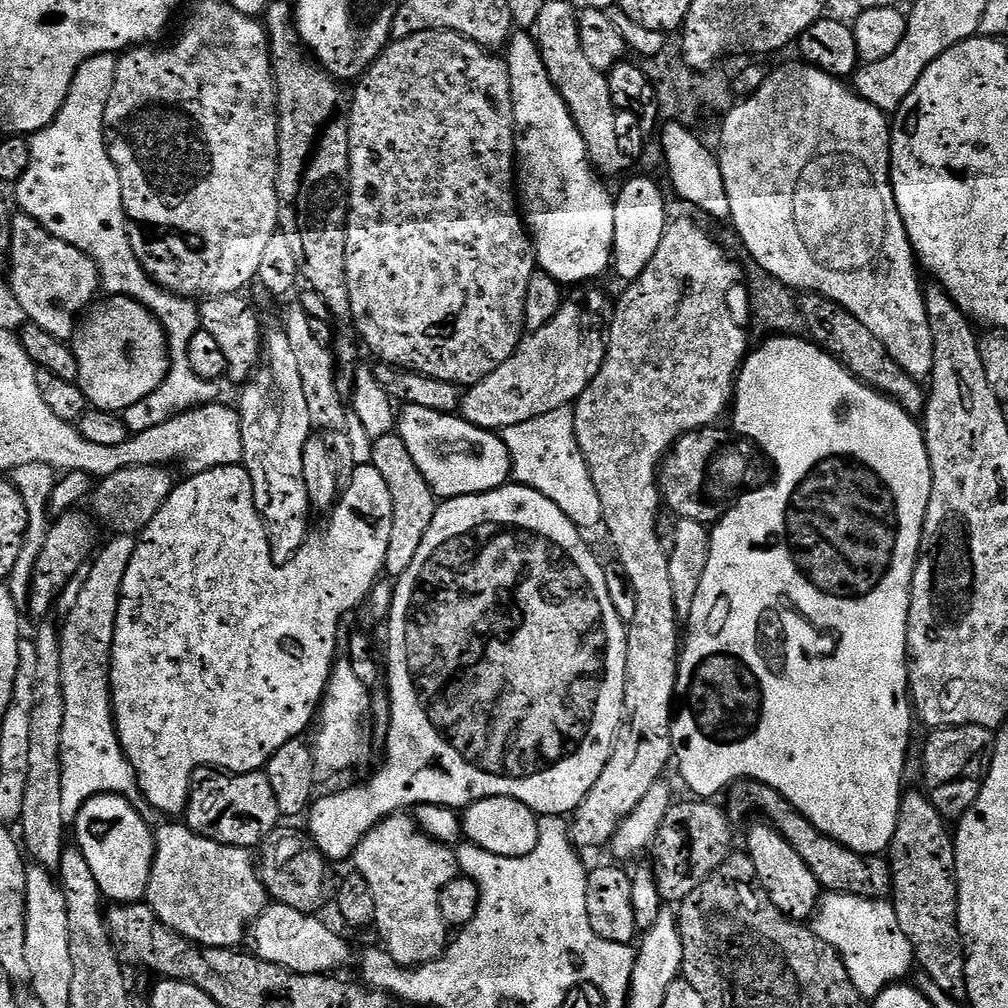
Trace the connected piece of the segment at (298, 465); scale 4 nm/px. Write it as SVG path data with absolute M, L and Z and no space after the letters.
M276 326L273 332L270 330L264 332L262 363L248 377L239 392L238 411L244 455L242 466L250 474L250 482L254 486L254 502L258 514L264 520L264 528L268 531L272 560L276 564L287 564L310 536L310 531L308 532L310 505L306 494L306 482L302 478L302 450L306 450L306 442L313 436L314 429L310 422L310 409L306 407L302 378L298 378L298 361L283 327Z

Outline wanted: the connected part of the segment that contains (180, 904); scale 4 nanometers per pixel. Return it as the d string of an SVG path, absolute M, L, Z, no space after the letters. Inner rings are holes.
M165 822L155 829L156 857L148 883L146 903L170 930L179 936L201 944L204 948L236 948L246 940L246 929L257 920L270 903L270 897L260 880L258 860L249 849L219 844L190 830L184 822Z

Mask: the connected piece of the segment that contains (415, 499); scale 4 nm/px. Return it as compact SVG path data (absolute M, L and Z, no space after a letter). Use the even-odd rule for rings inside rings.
M397 434L378 437L371 441L372 456L370 463L376 467L378 474L386 482L390 490L390 502L394 510L394 518L390 522L390 543L386 545L386 562L384 572L389 577L399 578L410 570L410 562L418 555L418 546L422 546L422 538L426 538L426 530L430 530L430 522L434 522L434 514L438 507L438 499L432 492L422 471L414 464L406 443Z

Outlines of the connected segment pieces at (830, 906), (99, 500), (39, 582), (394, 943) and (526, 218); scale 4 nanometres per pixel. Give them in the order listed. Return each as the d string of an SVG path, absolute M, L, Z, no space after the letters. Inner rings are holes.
M837 892L825 895L816 909L814 931L818 938L822 938L822 942L834 946L854 982L854 990L858 990L858 994L862 994L869 1002L883 994L889 986L903 981L907 977L904 975L914 968L912 943L906 934L902 934L902 926L898 926L898 914L887 899L867 900L861 896L843 896Z
M147 464L146 466L134 466L123 468L114 474L103 477L95 485L90 497L90 505L96 511L95 519L120 538L132 538L144 531L146 526L162 510L166 498L170 498L174 487L174 479L167 467ZM100 520L101 522L100 522Z
M72 509L57 517L50 525L43 543L43 550L39 552L38 561L34 566L34 574L31 576L31 590L28 595L27 615L30 614L38 622L47 619L51 615L56 601L69 582L69 578L76 570L89 561L96 550L95 523L93 519L80 513L80 510Z
M397 814L384 817L364 835L360 847L354 853L355 860L355 871L366 878L373 891L374 932L380 935L379 943L390 954L390 958L394 958L394 962L404 968L419 968L420 965L429 964L445 955L450 943L450 929L442 914L440 892L458 875L455 851L449 845L429 837L411 815Z
M513 31L506 45L506 63L508 65L508 81L512 87L513 98L513 118L516 120L516 163L518 165L518 204L522 209L522 219L531 233L532 243L536 249L536 262L539 271L550 274L561 286L568 284L580 284L583 280L592 280L595 276L600 276L604 271L609 271L612 264L612 243L614 242L614 203L613 193L604 189L605 181L594 171L591 162L588 160L586 142L578 132L574 118L566 106L564 99L558 94L558 90L550 82L546 74L546 66L542 62L542 54L537 46L535 39L527 31Z

